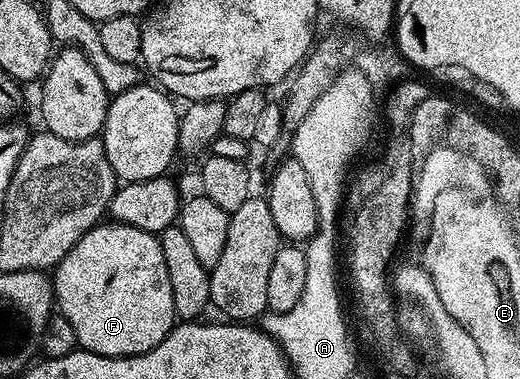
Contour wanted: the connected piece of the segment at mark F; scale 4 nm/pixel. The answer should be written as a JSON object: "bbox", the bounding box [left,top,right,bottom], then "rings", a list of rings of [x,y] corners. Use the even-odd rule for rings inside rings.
{"bbox":[51,221,175,359],"rings":[[[102,221],[92,227],[57,262],[51,275],[56,310],[75,329],[77,347],[96,355],[124,359],[127,355],[142,355],[159,345],[175,326],[171,281],[167,278],[167,265],[163,262],[163,249],[158,236],[126,223]]]}

